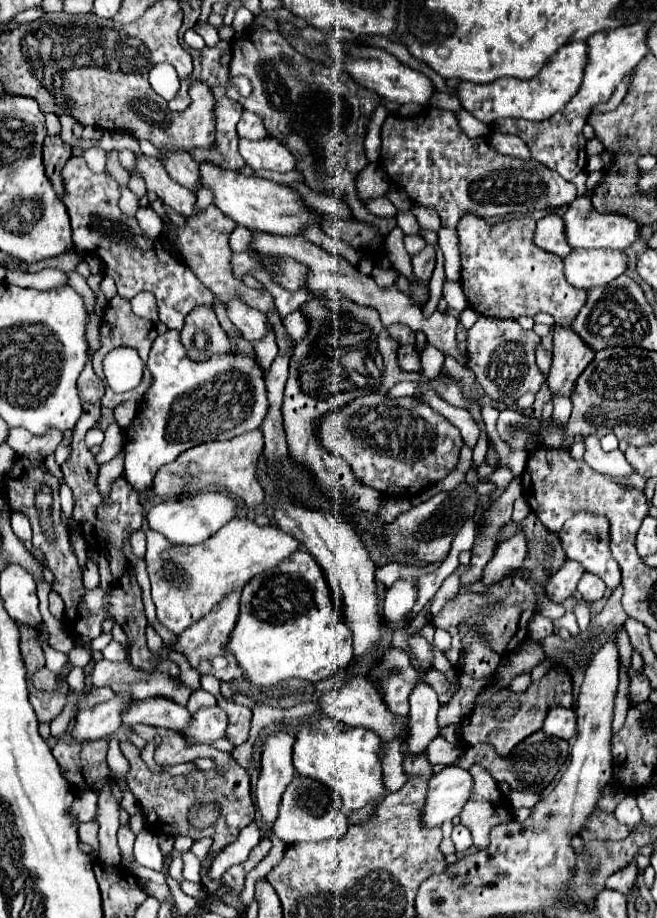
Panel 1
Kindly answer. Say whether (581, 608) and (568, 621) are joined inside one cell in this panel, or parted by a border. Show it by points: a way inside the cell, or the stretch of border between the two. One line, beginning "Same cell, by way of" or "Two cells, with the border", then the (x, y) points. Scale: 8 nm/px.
Two cells, with the border (574, 612), (574, 615), (576, 615), (576, 619), (578, 621), (578, 627), (580, 627), (580, 631), (583, 636)

